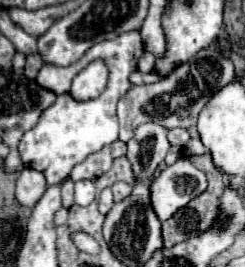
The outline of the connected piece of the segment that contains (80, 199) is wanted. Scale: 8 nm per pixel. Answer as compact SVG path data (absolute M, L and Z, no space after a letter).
M76 181L76 189L74 189L74 203L76 205L90 205L96 199L96 187L92 181Z

